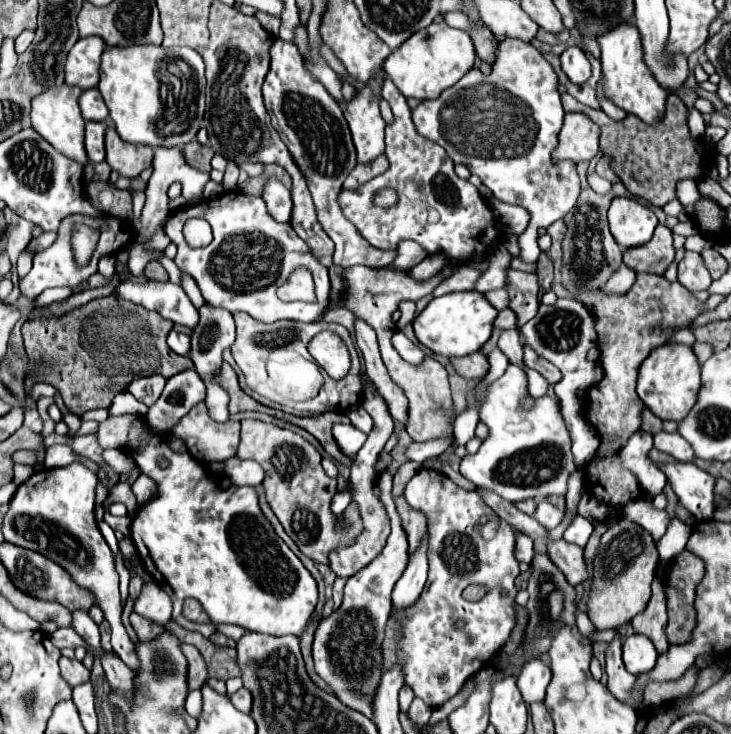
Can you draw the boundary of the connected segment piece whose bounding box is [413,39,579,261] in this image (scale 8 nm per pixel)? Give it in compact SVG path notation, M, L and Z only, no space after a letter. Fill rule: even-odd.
M505 39L497 45L489 75L473 67L437 99L421 101L413 109L413 123L423 137L441 145L453 163L463 163L479 175L497 201L521 205L531 213L529 227L519 235L519 257L523 261L537 261L541 253L537 229L563 219L579 197L575 165L553 165L551 161L563 115L553 67L531 43L521 39Z

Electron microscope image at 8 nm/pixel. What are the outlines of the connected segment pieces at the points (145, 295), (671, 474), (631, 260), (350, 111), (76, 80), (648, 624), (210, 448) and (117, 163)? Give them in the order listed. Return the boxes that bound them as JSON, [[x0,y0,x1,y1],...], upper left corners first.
[[113,281,199,331],[659,463,715,521],[623,225,675,275],[345,83,385,165],[65,37,107,89],[631,577,669,655],[167,401,240,465],[105,127,153,179]]

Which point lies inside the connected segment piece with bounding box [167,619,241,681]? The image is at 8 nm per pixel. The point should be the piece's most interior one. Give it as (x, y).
(221, 663)

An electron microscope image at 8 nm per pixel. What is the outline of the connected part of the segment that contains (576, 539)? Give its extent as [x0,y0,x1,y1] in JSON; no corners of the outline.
[563,517,593,547]

